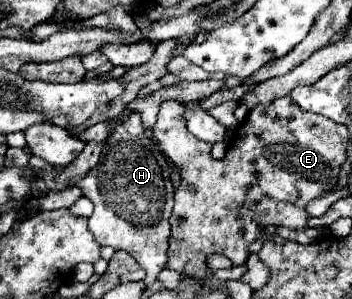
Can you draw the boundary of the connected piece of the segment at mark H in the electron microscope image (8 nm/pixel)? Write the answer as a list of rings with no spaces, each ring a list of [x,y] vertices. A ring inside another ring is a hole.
[[[131,113],[125,117],[105,141],[95,169],[91,169],[77,187],[81,187],[83,195],[95,205],[95,211],[89,217],[89,231],[95,241],[103,247],[123,249],[133,255],[147,273],[145,283],[153,283],[167,263],[167,237],[171,235],[169,215],[175,189],[159,145],[145,137],[139,115]]]

